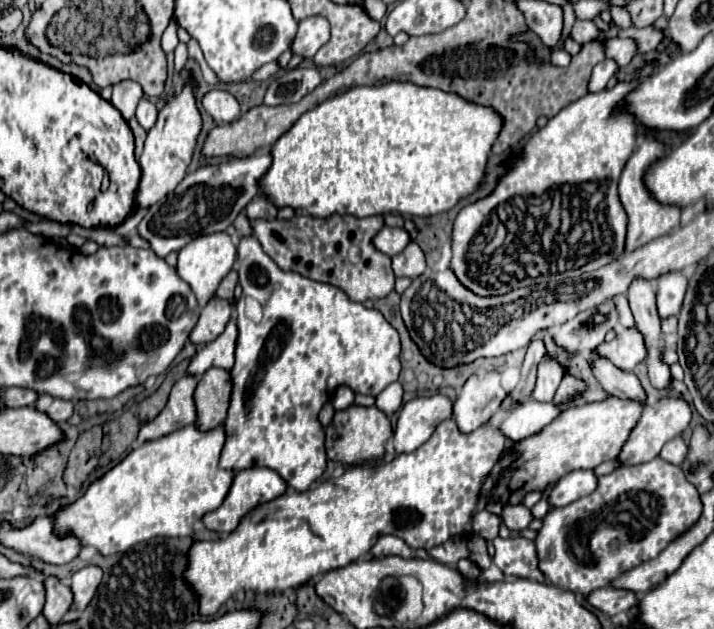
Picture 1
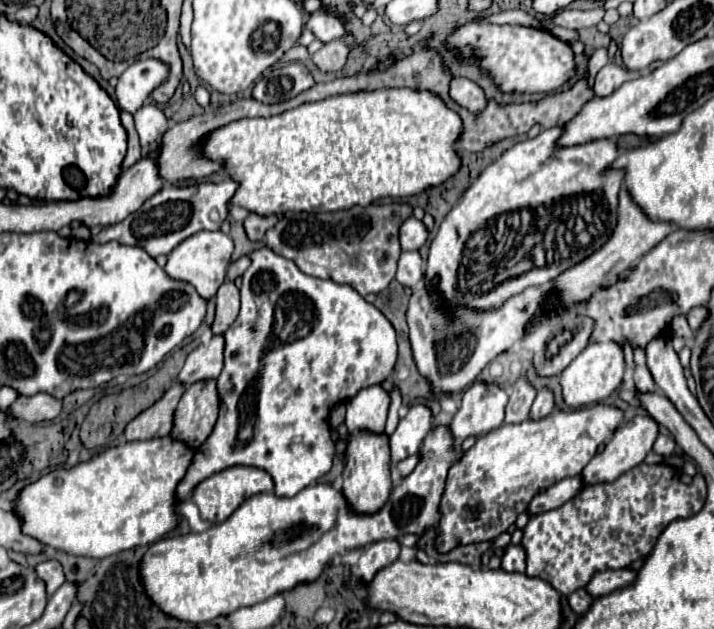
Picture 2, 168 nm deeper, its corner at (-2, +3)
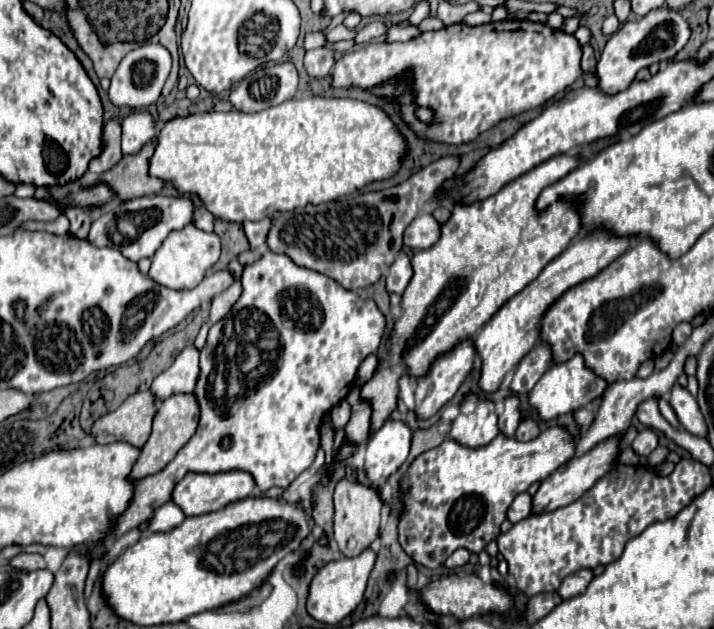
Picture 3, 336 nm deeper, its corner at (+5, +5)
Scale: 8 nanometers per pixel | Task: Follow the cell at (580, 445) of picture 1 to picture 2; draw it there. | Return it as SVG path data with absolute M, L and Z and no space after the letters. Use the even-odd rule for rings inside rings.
M591 404L575 410L553 410L547 418L503 424L481 436L465 456L451 466L441 498L441 526L437 548L449 552L457 544L483 542L505 532L531 498L555 482L581 474L599 446L615 434L625 414L617 406Z

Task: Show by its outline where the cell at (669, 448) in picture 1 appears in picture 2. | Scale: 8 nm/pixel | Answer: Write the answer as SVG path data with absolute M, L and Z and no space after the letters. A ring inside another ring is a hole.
M661 434L661 436L655 440L653 450L655 450L657 454L661 454L661 456L669 456L669 454L675 452L675 440L673 440L671 436L663 436L663 434Z

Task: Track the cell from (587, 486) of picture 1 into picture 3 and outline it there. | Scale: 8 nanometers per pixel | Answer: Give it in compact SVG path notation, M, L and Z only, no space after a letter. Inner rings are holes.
M522 492L522 494L518 494L518 496L514 498L514 502L510 504L510 508L508 508L508 512L506 512L506 518L508 518L512 524L516 524L516 522L528 518L528 516L530 516L530 510L532 510L532 498L530 498L528 492Z

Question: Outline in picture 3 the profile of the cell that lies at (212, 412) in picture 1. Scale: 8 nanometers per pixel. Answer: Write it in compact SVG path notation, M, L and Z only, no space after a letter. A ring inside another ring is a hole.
M174 394L170 398L166 398L158 412L156 412L156 420L152 422L152 432L150 432L150 438L148 442L142 446L140 450L140 456L128 476L128 480L132 482L138 482L142 480L144 476L150 476L150 474L156 474L160 472L176 454L178 450L192 438L192 434L196 432L196 426L198 426L198 402L194 398L194 394Z

